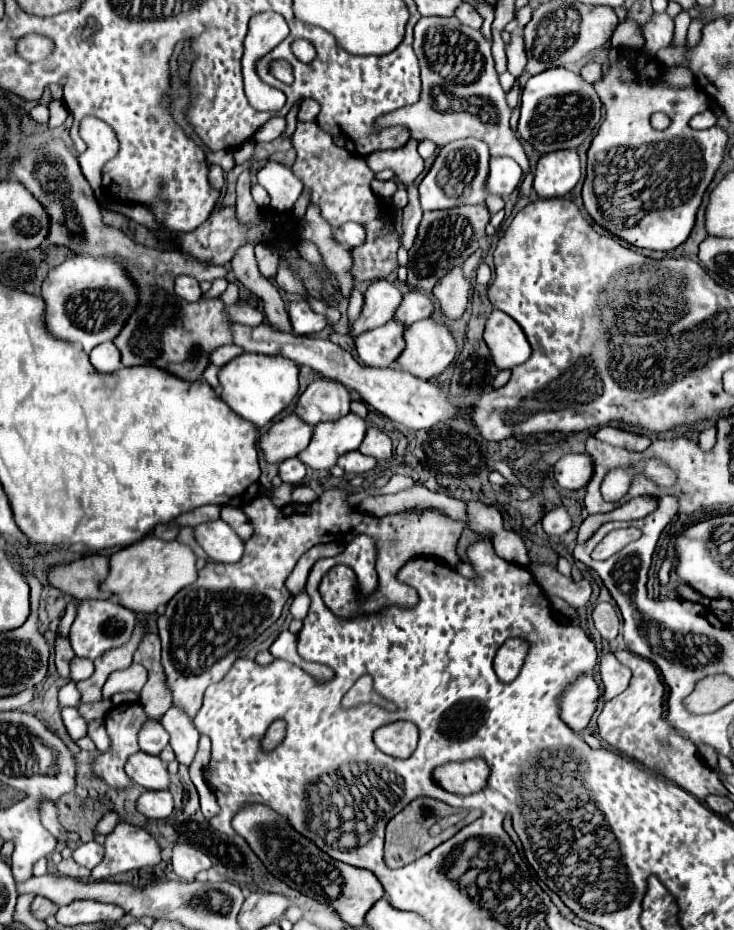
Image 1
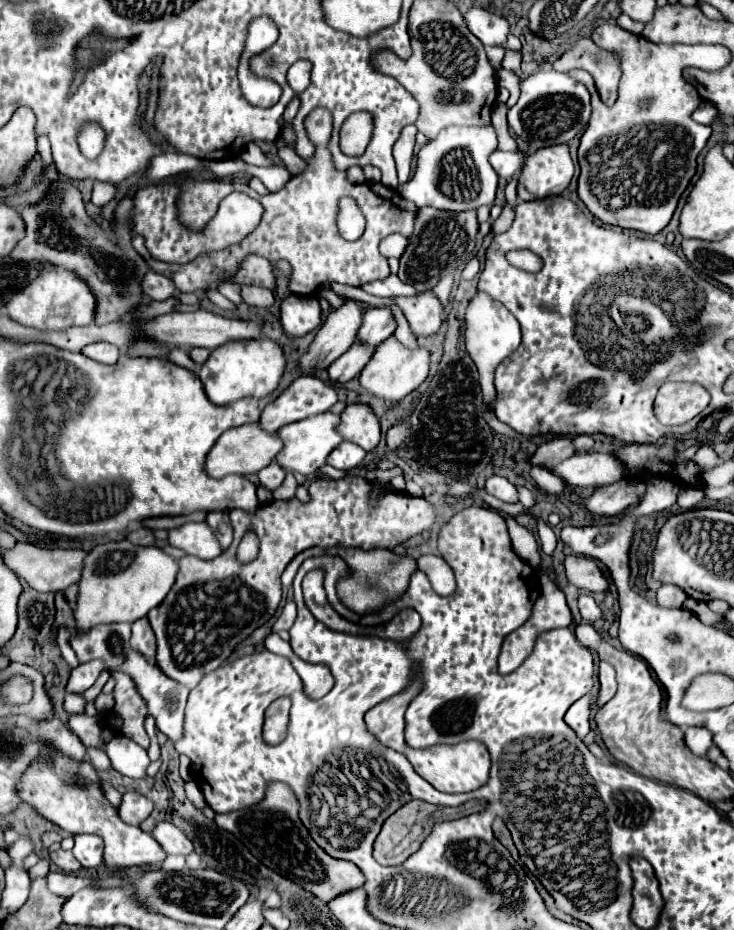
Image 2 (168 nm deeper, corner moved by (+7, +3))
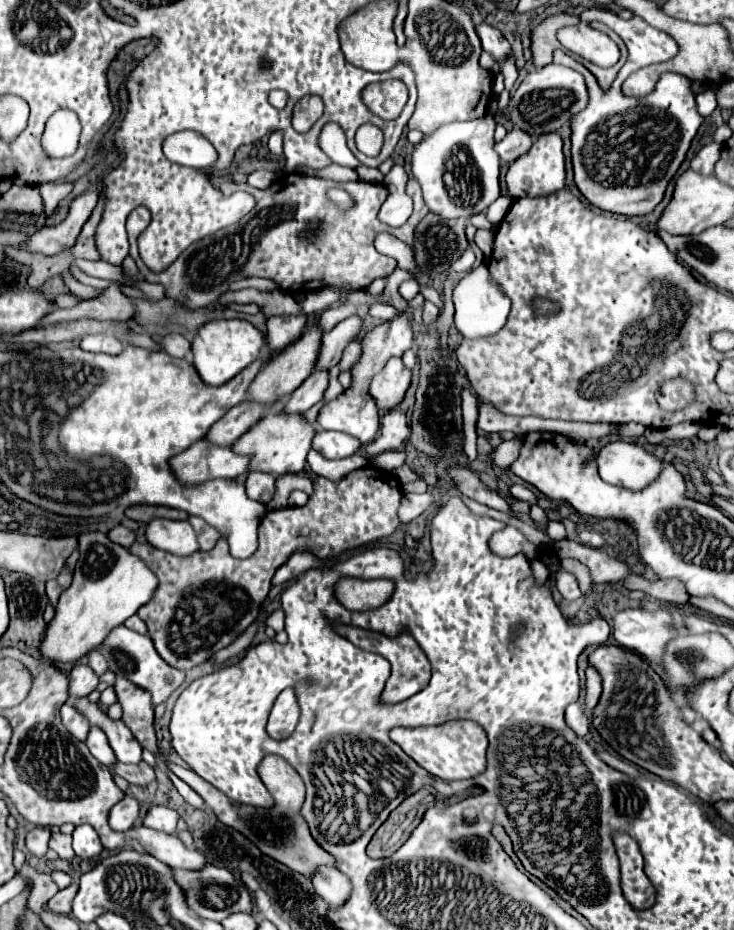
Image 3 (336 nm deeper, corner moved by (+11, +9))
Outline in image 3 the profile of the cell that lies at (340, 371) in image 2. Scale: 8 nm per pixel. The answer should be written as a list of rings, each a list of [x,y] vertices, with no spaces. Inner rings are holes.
[[[320,369],[314,371],[294,393],[284,411],[288,413],[304,413],[314,403],[318,403],[324,397],[324,391],[328,389],[328,371]]]

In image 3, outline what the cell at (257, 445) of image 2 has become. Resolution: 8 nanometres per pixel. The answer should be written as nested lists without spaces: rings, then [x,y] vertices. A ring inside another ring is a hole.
[[[202,439],[198,441],[196,445],[188,447],[186,451],[182,451],[180,455],[172,457],[170,459],[170,467],[172,471],[176,473],[176,477],[180,479],[180,483],[184,485],[196,485],[196,483],[204,483],[204,481],[210,481],[210,479],[234,479],[238,475],[244,475],[248,473],[248,461],[252,457],[248,455],[238,455],[232,445],[216,445],[216,443],[210,443],[208,439]]]

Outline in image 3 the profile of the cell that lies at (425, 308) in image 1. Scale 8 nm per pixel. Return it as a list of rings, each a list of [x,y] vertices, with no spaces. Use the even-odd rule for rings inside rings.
[[[352,315],[344,321],[340,321],[332,331],[328,331],[322,339],[324,345],[320,349],[316,369],[332,369],[334,365],[338,365],[346,345],[360,339],[362,325],[364,325],[364,319],[358,317],[358,315]]]

